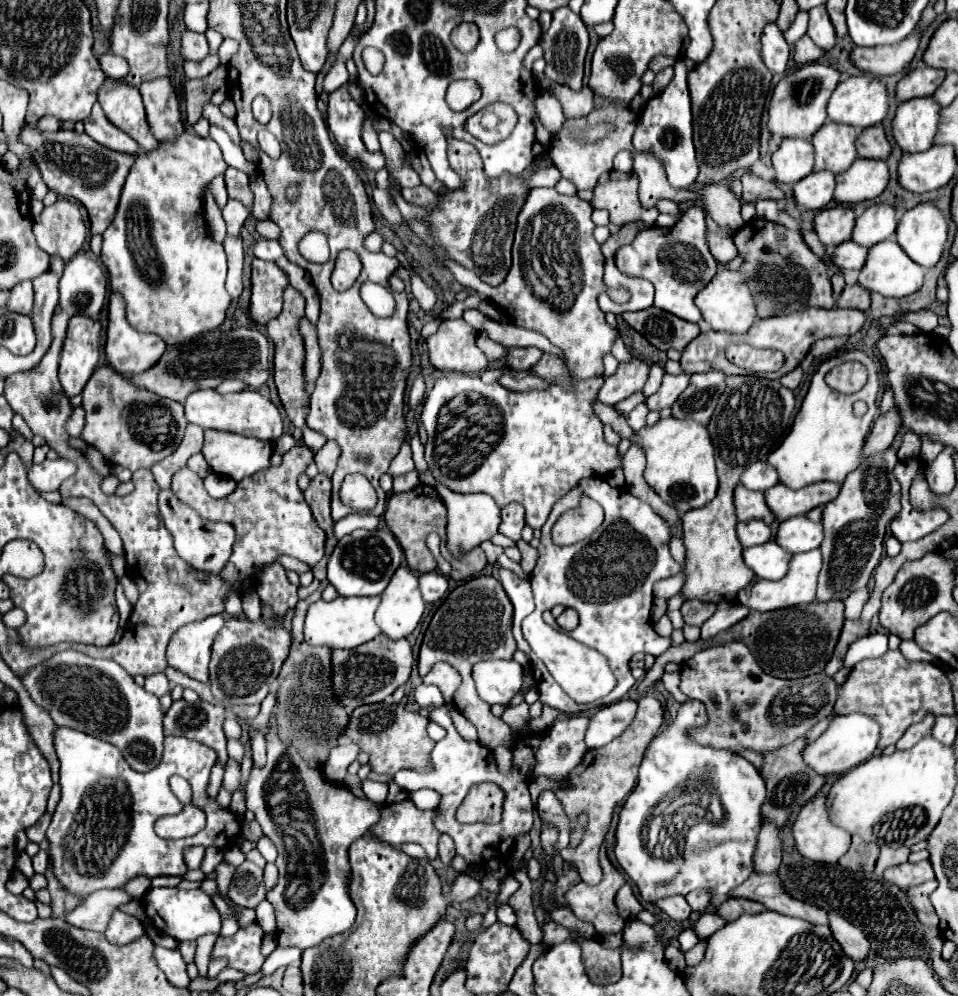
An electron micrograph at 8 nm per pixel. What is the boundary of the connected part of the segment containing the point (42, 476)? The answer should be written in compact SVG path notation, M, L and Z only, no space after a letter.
M58 457L56 461L46 459L40 465L32 465L28 479L32 483L32 487L36 487L38 491L56 491L62 481L66 481L68 477L72 477L76 473L76 463L64 457Z

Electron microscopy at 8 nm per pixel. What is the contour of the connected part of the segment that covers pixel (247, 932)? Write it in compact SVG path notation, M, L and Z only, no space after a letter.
M250 923L232 937L218 937L210 957L226 959L228 967L242 971L244 975L254 975L264 963L264 955L260 953L262 937L262 927L258 923Z

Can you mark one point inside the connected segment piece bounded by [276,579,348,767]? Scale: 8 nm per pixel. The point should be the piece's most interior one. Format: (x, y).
(308, 717)

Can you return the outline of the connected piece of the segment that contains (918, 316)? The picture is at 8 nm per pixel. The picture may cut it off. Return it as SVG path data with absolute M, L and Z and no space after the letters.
M922 309L922 311L916 311L916 313L906 313L904 321L910 321L910 323L916 325L920 331L934 331L936 325L938 325L936 313L928 311L928 309Z

